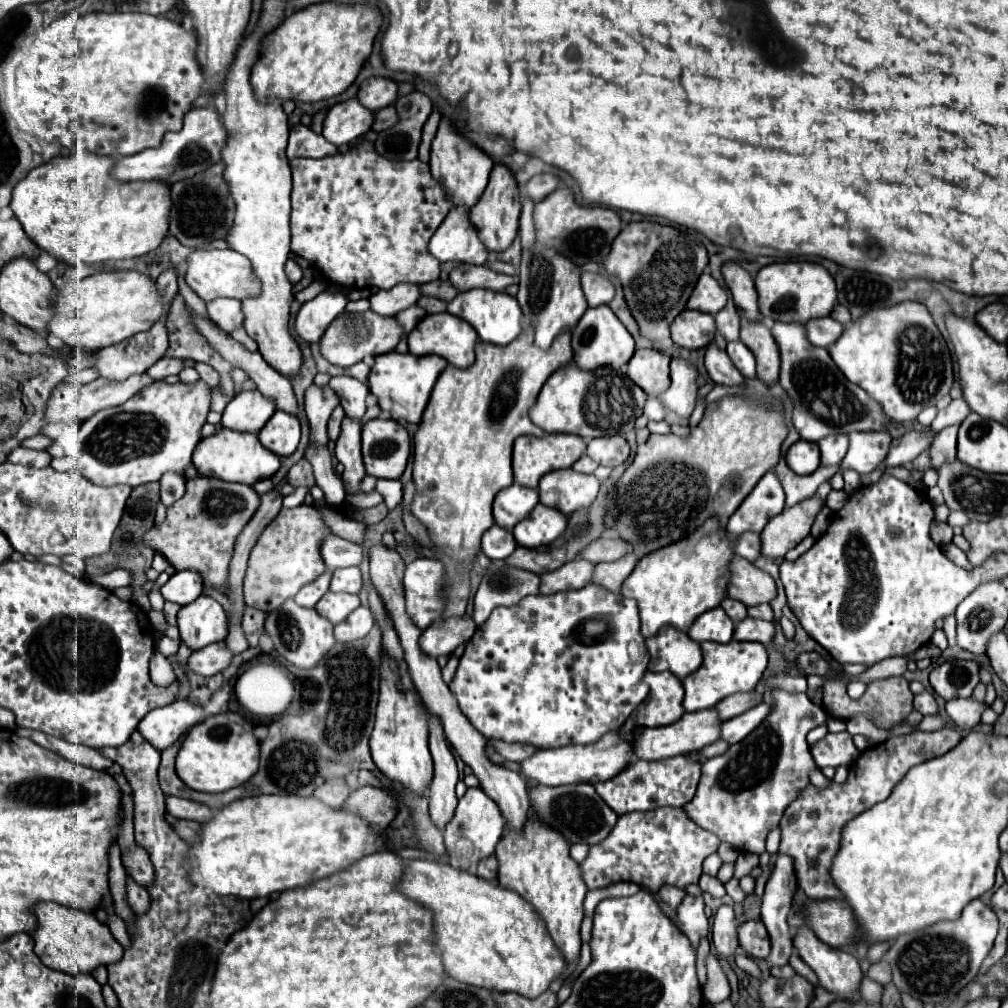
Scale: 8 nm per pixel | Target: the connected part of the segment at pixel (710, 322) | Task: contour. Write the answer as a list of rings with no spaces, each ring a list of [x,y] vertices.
[[[686,309],[672,323],[672,339],[676,341],[676,345],[684,349],[706,347],[714,341],[714,335],[716,335],[714,317],[702,311]]]

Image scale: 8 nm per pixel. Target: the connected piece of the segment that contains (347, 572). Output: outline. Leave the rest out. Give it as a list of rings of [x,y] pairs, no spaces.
[[[346,567],[346,569],[336,569],[330,591],[336,593],[358,593],[362,587],[362,575],[358,567]]]

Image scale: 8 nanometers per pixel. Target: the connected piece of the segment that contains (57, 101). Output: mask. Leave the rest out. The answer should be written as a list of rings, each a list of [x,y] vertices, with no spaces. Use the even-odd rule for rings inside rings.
[[[70,11],[66,15],[62,15],[60,19],[56,19],[52,25],[48,25],[34,41],[32,49],[28,51],[28,55],[22,59],[22,63],[16,69],[16,99],[18,99],[18,109],[28,125],[28,131],[34,133],[36,137],[48,141],[48,143],[58,143],[70,151],[76,149],[86,149],[98,155],[106,155],[106,157],[124,157],[124,155],[132,155],[132,153],[140,153],[144,149],[156,147],[160,145],[162,137],[166,131],[178,131],[182,127],[182,117],[184,113],[188,113],[188,109],[192,107],[194,99],[202,93],[202,85],[204,85],[204,77],[202,71],[196,63],[196,37],[194,33],[188,33],[182,25],[168,21],[164,17],[154,17],[154,15],[144,15],[144,13],[136,12],[113,12],[113,13],[88,13],[86,15],[78,15],[78,11]]]

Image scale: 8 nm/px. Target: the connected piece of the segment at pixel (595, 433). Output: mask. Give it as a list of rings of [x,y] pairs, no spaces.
[[[568,363],[560,369],[556,369],[548,381],[544,383],[538,399],[536,399],[536,405],[532,407],[532,421],[544,429],[546,433],[574,433],[574,435],[580,435],[584,439],[592,439],[592,437],[600,437],[600,435],[606,435],[608,431],[606,429],[598,429],[598,427],[592,427],[586,417],[584,417],[584,411],[582,411],[582,403],[584,403],[584,397],[586,397],[586,391],[588,387],[592,385],[594,381],[594,373],[592,371],[584,371],[580,367],[576,367],[574,363]]]

